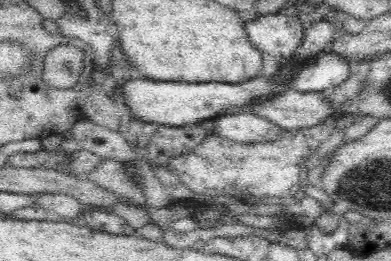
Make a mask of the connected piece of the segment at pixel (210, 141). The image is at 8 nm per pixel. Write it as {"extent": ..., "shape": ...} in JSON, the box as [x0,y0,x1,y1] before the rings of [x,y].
{"extent":[169,117,336,198],"shape":[[[327,117],[324,121],[313,125],[311,128],[298,128],[297,130],[285,130],[271,142],[236,143],[222,138],[218,134],[208,135],[200,145],[189,152],[175,155],[169,159],[170,173],[178,175],[180,181],[186,184],[188,189],[198,194],[210,195],[235,195],[240,198],[254,195],[254,197],[281,197],[290,198],[300,189],[300,171],[304,169],[304,162],[318,149],[318,146],[326,142],[336,127],[335,118]]]}

